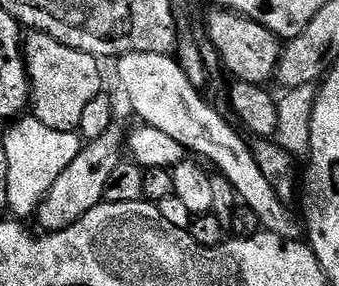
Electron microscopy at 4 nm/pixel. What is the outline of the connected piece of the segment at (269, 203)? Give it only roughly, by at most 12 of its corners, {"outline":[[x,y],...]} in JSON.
{"outline":[[118,56],[140,120],[215,166],[264,232],[302,240],[252,144],[178,58]]}

